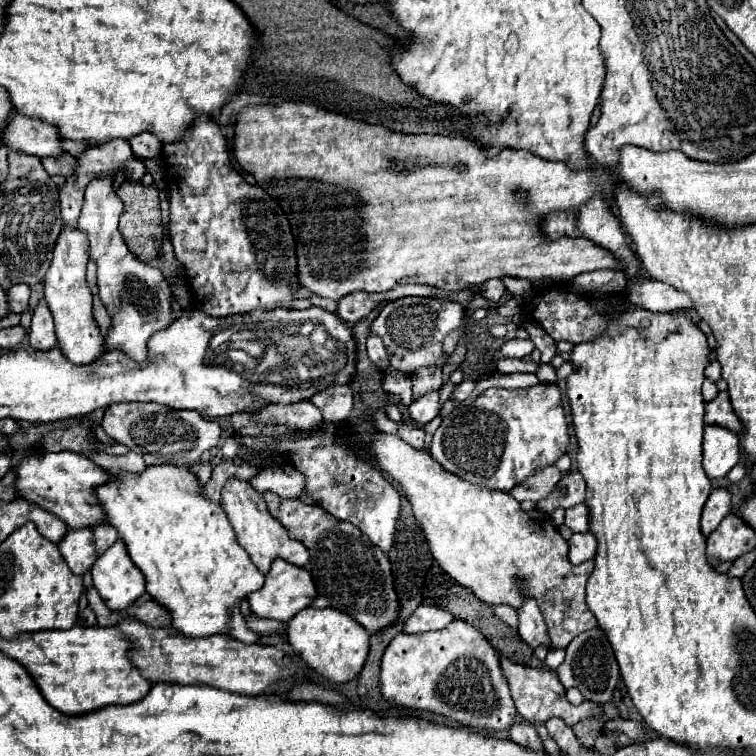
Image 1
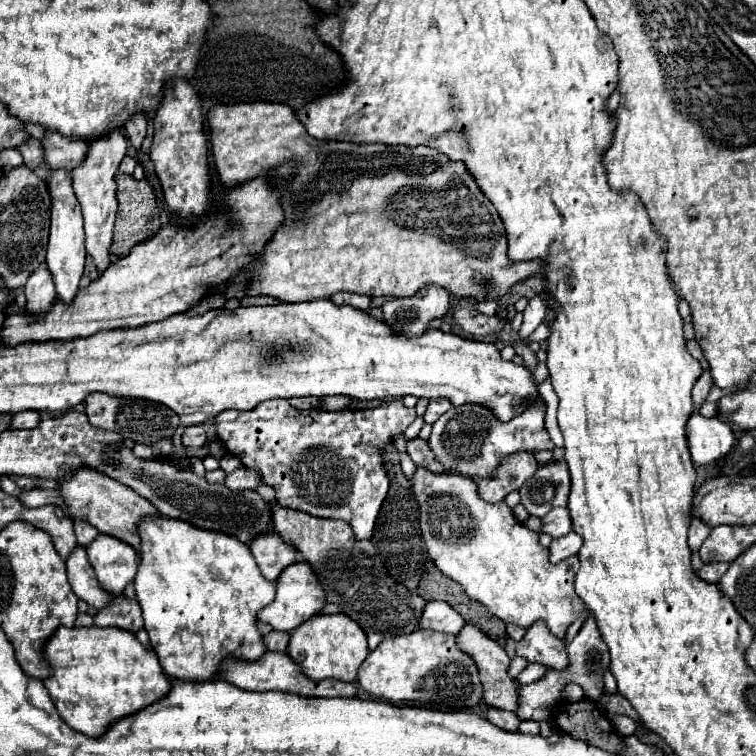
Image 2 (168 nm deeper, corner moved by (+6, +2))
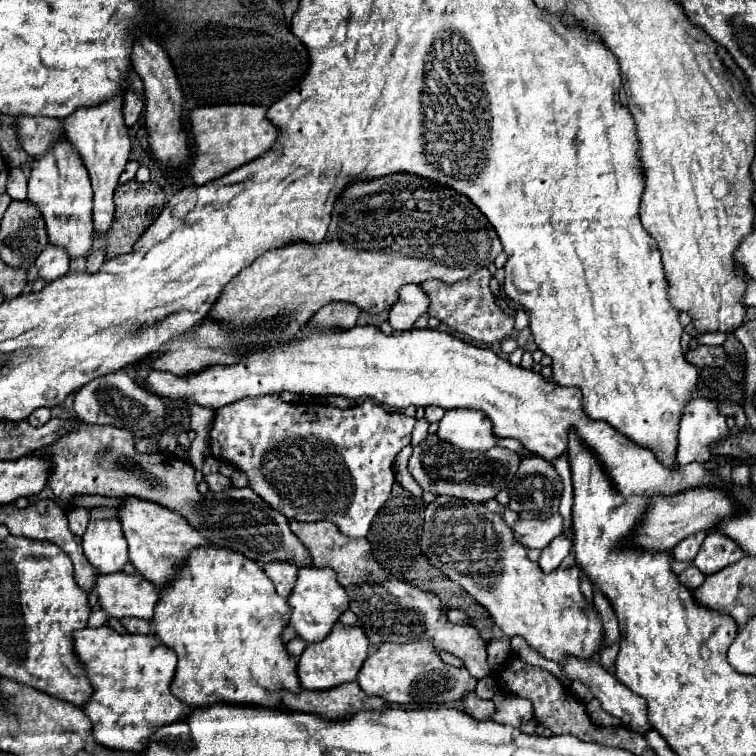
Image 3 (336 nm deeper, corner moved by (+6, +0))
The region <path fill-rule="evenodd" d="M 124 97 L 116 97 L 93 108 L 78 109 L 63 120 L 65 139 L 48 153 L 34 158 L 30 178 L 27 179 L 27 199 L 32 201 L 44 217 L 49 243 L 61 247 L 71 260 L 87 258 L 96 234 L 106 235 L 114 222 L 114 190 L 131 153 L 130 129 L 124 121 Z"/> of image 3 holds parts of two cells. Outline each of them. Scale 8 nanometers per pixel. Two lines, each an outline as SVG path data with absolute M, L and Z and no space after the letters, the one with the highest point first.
M116 97L93 108L78 109L63 120L65 139L78 154L89 175L93 192L92 221L96 234L106 235L114 222L114 190L131 153L130 129L124 121L124 97Z
M67 139L58 142L48 153L33 160L31 175L27 179L27 199L32 201L42 213L44 222L46 222L49 243L53 244L54 247L61 247L71 260L81 257L87 258L96 235L92 221L93 192L87 169L72 146L68 144Z

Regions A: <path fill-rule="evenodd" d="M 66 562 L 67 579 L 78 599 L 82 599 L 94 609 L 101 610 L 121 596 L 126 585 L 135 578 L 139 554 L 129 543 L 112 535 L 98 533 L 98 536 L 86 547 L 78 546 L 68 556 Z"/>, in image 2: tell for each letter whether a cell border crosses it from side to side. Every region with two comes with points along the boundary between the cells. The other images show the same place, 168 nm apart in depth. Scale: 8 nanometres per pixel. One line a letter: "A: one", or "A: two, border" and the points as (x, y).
A: two, border (85, 548), (85, 555), (93, 567), (98, 582), (115, 597)

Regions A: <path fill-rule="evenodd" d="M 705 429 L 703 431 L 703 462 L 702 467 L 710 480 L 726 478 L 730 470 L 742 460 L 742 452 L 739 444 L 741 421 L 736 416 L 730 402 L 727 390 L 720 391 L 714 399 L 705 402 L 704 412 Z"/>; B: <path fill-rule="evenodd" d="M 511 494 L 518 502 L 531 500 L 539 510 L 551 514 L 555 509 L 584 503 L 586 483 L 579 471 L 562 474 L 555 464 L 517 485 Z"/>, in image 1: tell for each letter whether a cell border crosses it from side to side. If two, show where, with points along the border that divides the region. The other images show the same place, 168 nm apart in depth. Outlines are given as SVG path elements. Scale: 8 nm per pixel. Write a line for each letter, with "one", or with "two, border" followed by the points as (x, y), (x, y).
A: two, border (705, 426), (707, 424), (724, 426), (738, 434)
B: two, border (563, 474), (554, 490), (537, 504)

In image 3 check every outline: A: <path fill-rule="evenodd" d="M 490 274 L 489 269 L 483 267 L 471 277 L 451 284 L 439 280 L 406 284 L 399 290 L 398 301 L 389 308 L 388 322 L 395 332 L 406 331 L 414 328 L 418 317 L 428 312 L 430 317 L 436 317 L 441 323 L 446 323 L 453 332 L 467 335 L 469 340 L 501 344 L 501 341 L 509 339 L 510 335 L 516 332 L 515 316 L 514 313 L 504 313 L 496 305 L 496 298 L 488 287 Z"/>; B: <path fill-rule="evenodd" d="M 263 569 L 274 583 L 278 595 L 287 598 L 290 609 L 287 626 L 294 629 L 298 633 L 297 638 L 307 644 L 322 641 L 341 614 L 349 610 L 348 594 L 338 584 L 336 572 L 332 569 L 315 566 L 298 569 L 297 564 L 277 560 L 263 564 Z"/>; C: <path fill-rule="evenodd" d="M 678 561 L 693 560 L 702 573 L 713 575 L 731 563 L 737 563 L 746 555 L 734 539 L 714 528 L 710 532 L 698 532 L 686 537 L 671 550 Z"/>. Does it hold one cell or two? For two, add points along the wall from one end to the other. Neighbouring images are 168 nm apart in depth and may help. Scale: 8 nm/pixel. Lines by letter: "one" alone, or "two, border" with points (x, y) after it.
A: two, border (421, 284), (421, 288), (429, 298), (428, 311)
B: two, border (299, 569), (294, 584), (287, 594), (287, 598)
C: two, border (707, 532), (700, 546), (693, 560)

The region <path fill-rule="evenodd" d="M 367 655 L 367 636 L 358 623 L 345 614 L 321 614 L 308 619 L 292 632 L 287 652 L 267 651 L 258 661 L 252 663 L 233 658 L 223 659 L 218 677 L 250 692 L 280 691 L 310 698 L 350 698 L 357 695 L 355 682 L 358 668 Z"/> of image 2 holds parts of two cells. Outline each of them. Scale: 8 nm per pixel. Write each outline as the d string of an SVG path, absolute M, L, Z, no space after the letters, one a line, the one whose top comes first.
M321 614L292 632L287 654L309 679L339 679L353 683L357 681L358 668L369 655L369 648L366 633L348 615Z
M267 651L258 661L252 663L233 658L223 659L218 677L250 692L280 691L310 698L350 698L356 697L358 691L355 682L309 679L309 676L303 675L302 669L290 659L287 652Z

